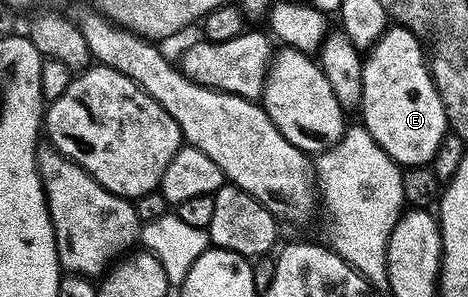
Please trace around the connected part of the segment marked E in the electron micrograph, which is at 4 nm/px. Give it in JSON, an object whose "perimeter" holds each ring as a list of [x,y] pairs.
{"perimeter":[[[390,26],[390,28],[388,30],[386,30],[383,35],[379,38],[379,42],[377,43],[377,45],[375,45],[375,47],[370,48],[367,55],[364,57],[364,62],[365,62],[365,69],[363,70],[363,98],[361,99],[361,107],[359,109],[359,116],[362,116],[363,119],[363,127],[365,127],[365,129],[367,129],[367,131],[369,131],[369,133],[371,134],[371,138],[375,138],[375,142],[379,142],[379,146],[381,147],[381,149],[383,149],[383,151],[394,160],[394,162],[396,162],[396,164],[398,164],[398,166],[408,166],[411,164],[429,164],[430,161],[432,161],[434,154],[437,153],[437,151],[439,150],[439,146],[441,145],[441,143],[443,142],[443,138],[445,137],[445,135],[447,134],[447,121],[445,118],[445,107],[443,106],[443,102],[441,101],[441,96],[439,93],[437,93],[437,88],[433,85],[433,74],[430,68],[430,65],[427,63],[427,56],[426,56],[426,60],[425,60],[425,52],[423,49],[421,49],[421,44],[420,42],[422,42],[419,39],[419,36],[412,32],[412,30],[410,30],[409,28],[404,28],[404,27],[400,27],[400,26]]]}

